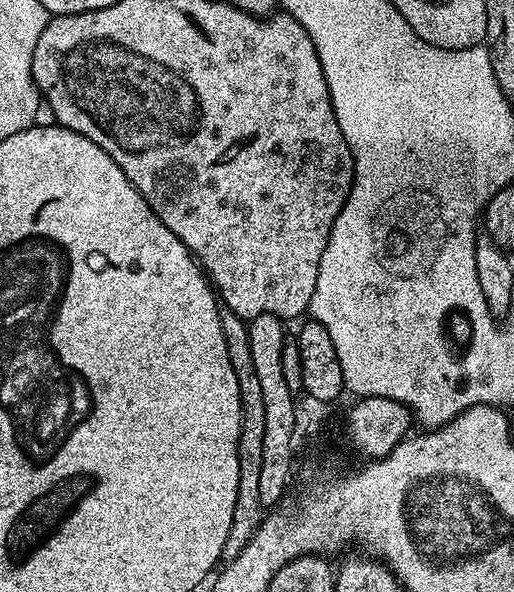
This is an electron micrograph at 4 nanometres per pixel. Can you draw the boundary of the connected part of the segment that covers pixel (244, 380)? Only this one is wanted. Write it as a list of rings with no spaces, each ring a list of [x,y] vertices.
[[[226,308],[220,310],[222,336],[226,339],[226,352],[230,355],[230,367],[234,367],[234,376],[238,381],[238,399],[242,399],[242,427],[238,435],[238,500],[234,503],[234,519],[230,519],[230,535],[226,535],[226,547],[223,560],[234,560],[250,543],[266,516],[265,502],[260,500],[258,482],[262,476],[262,438],[266,432],[266,406],[262,400],[262,387],[254,367],[254,358],[250,352],[248,321],[234,315]]]

